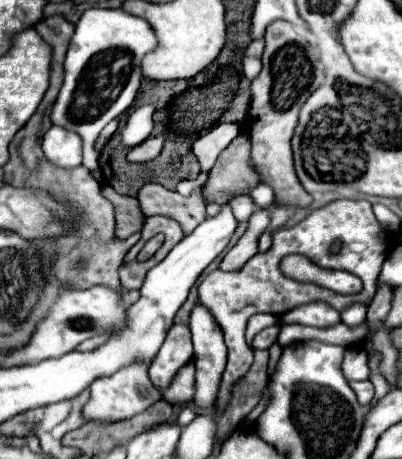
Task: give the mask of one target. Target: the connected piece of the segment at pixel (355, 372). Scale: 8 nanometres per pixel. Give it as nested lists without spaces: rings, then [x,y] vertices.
[[[348,348],[344,354],[342,370],[346,380],[370,380],[370,368],[368,368],[368,356],[360,348]]]

